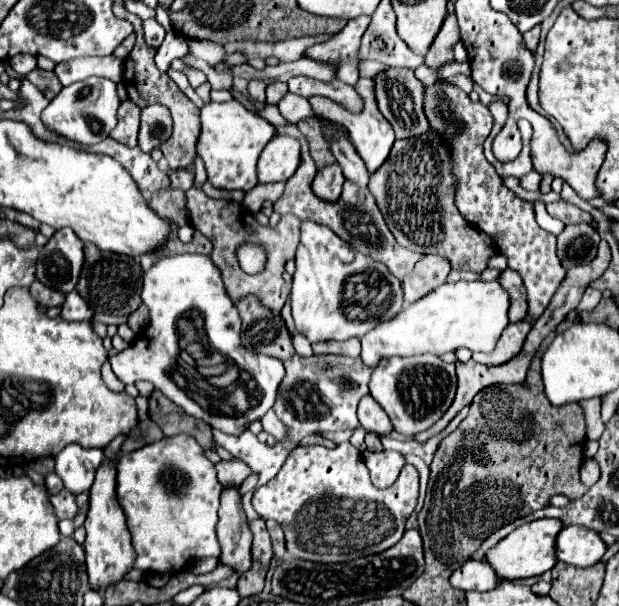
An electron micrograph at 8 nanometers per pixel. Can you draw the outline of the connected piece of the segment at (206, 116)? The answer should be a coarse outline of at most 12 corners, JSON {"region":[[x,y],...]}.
{"region":[[234,99],[200,109],[198,155],[218,189],[250,191],[276,127]]}

